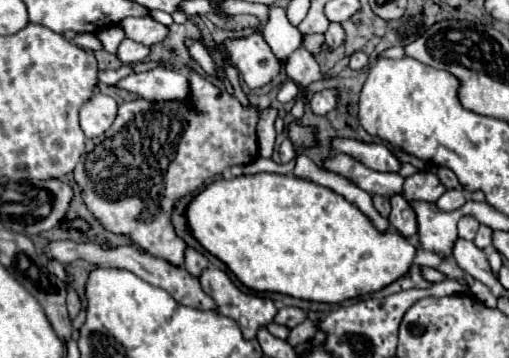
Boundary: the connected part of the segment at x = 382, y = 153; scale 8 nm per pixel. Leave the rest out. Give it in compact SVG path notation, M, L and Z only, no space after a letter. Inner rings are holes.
M335 139L333 149L337 153L347 153L359 159L363 165L367 165L373 171L399 173L401 169L401 161L383 143L361 143L355 139Z

